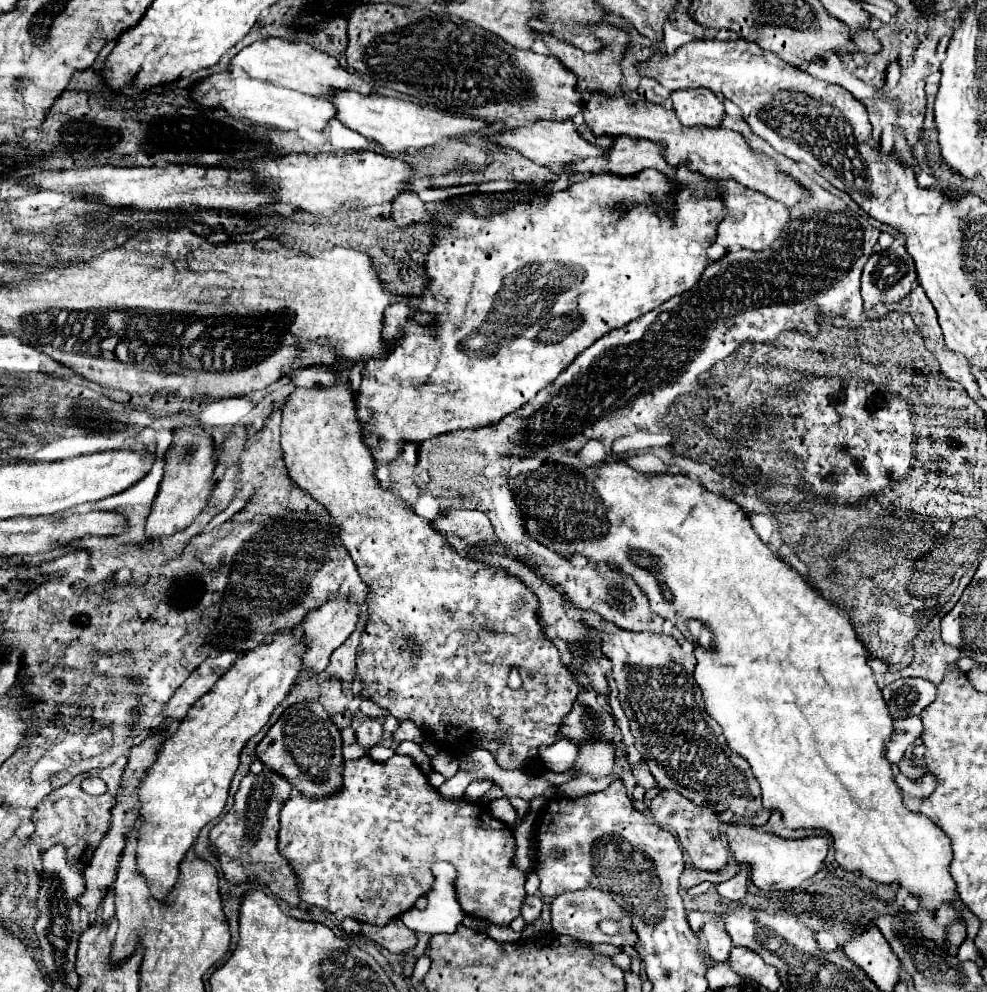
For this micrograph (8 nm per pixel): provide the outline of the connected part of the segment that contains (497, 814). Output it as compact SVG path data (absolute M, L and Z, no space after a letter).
M496 798L490 802L488 808L496 820L504 820L504 824L508 824L508 826L516 824L516 810L508 798Z

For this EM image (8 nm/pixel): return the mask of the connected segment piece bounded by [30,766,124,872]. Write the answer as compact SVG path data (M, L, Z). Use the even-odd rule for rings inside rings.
M108 766L102 770L86 772L84 776L80 774L66 786L54 790L36 806L36 816L32 816L36 830L30 836L30 844L36 844L40 854L44 854L52 844L62 844L66 848L68 862L76 866L78 872L84 872L84 868L90 864L94 850L100 846L102 838L110 830L110 810L116 806L116 798L122 794L122 774L124 768ZM90 776L98 776L106 782L106 792L102 796L90 796L80 788L80 782Z

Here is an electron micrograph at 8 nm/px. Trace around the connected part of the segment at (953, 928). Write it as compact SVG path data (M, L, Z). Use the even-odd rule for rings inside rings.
M958 922L958 924L948 924L948 934L946 934L946 940L948 940L948 946L950 946L950 954L956 956L960 944L966 940L968 932L966 932L966 924L964 922Z

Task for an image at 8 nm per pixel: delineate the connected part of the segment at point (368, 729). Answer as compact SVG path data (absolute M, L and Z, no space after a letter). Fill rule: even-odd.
M364 720L358 728L356 728L356 738L358 738L358 744L364 752L368 752L370 748L374 748L380 738L382 738L382 722L380 720Z

